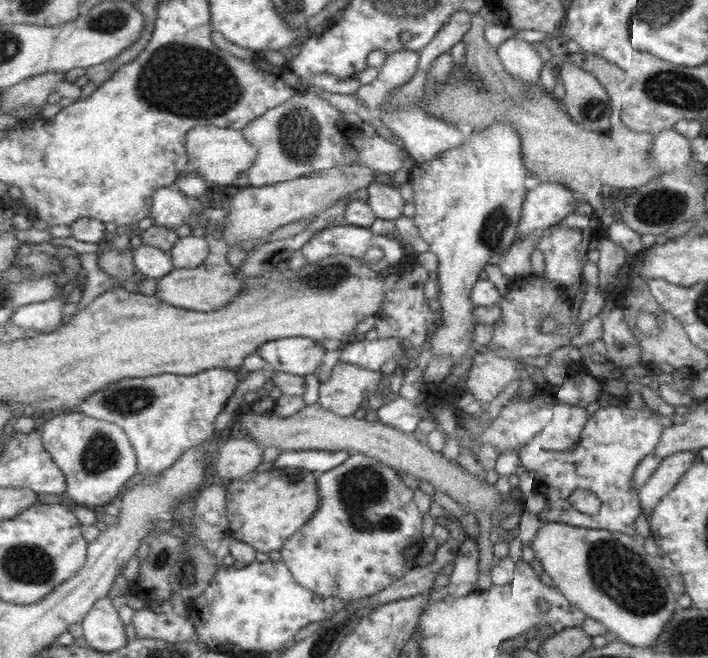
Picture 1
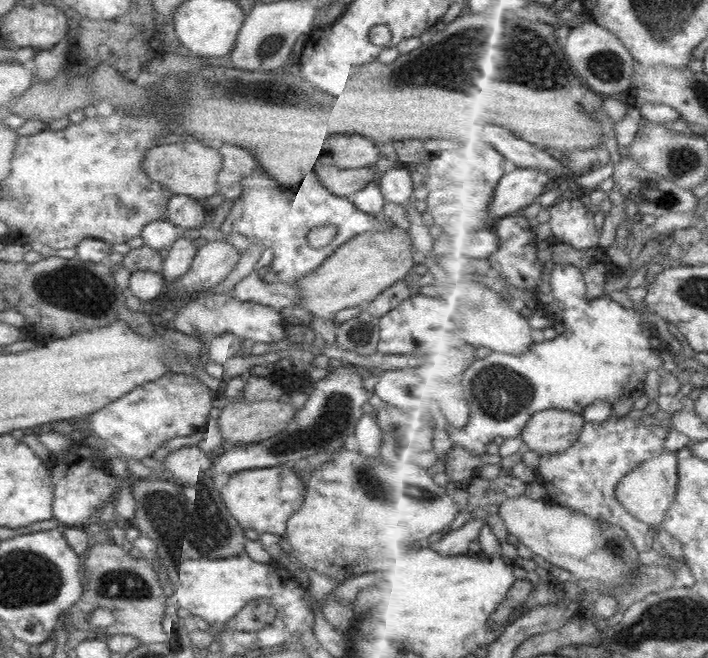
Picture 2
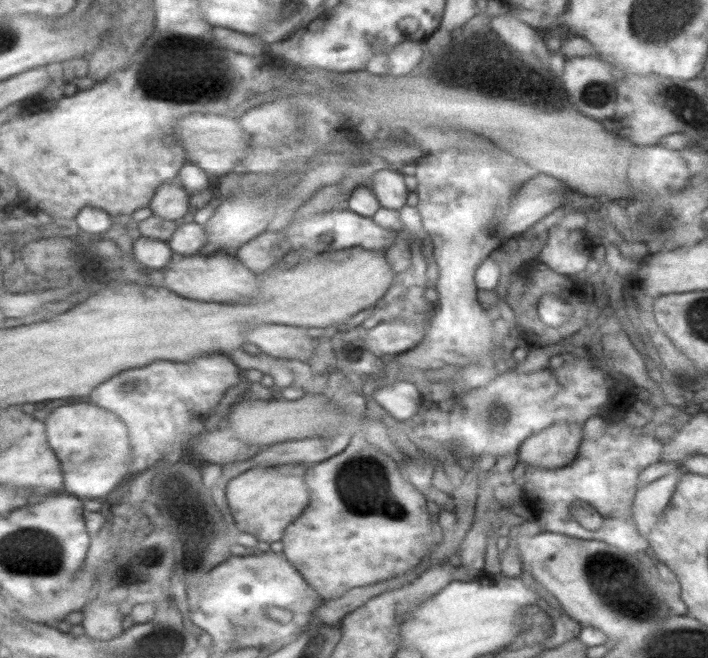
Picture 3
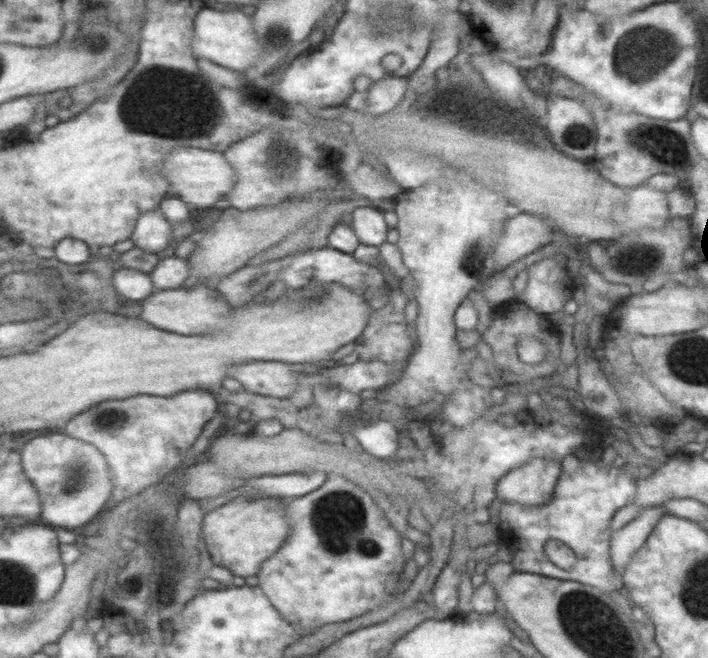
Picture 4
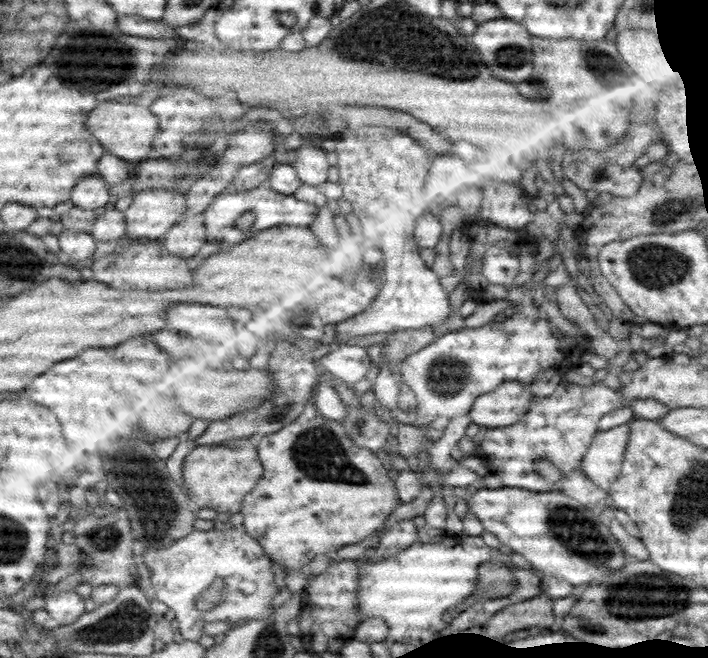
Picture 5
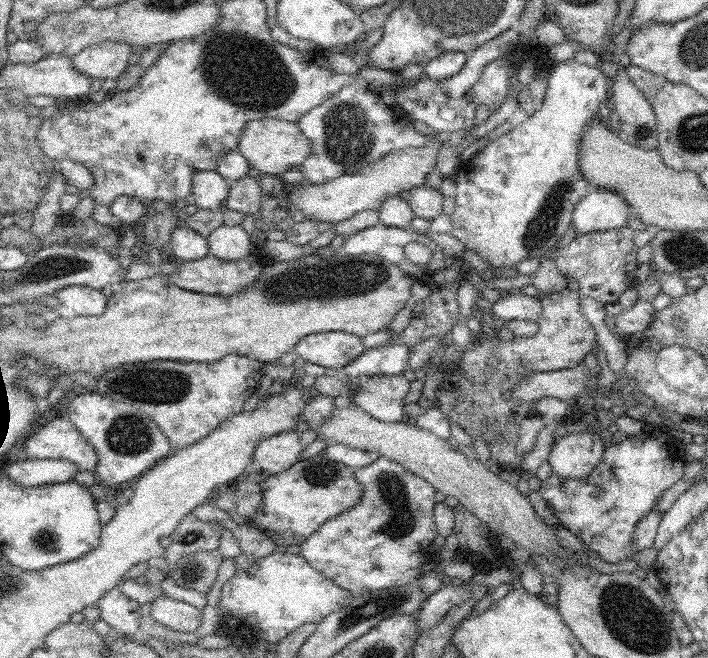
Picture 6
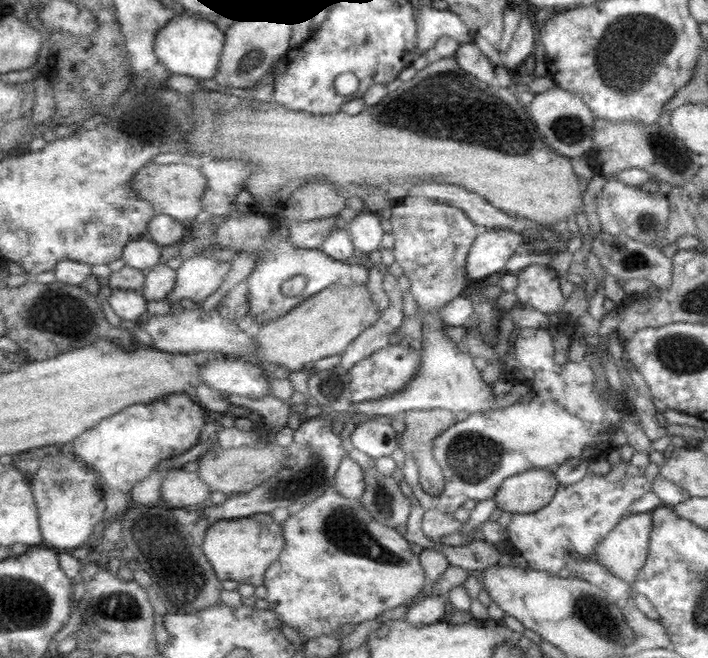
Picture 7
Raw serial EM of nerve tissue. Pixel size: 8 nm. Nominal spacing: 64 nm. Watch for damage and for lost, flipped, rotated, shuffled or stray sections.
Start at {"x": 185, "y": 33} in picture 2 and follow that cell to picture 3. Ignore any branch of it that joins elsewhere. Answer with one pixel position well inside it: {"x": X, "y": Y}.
{"x": 238, "y": 2}

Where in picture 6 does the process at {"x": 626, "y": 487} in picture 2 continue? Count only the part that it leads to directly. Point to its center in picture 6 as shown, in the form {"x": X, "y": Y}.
{"x": 691, "y": 504}

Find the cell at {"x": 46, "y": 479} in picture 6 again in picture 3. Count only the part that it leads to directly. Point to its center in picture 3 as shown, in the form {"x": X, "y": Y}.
{"x": 0, "y": 500}

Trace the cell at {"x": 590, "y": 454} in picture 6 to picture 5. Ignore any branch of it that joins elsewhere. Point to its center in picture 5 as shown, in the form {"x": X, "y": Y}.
{"x": 508, "y": 404}

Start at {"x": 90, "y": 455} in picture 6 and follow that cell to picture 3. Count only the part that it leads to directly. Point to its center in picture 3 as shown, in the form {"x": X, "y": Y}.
{"x": 20, "y": 456}

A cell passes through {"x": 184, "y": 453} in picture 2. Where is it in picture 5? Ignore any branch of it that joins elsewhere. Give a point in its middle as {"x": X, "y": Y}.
{"x": 167, "y": 421}

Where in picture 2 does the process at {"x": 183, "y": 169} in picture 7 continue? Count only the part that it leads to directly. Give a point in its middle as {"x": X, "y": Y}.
{"x": 191, "y": 168}

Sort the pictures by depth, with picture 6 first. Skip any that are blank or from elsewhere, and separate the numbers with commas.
6, 1, 4, 3, 5, 7, 2

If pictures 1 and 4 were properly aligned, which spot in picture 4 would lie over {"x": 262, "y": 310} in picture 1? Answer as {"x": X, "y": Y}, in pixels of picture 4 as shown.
{"x": 244, "y": 334}

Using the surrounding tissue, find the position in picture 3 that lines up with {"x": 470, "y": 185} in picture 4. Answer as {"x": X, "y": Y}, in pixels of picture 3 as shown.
{"x": 489, "y": 147}

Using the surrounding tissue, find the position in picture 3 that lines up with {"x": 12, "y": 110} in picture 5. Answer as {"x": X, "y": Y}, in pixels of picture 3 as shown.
{"x": 96, "y": 116}

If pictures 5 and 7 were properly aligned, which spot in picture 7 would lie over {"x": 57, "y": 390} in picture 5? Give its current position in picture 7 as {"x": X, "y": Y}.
{"x": 101, "y": 446}

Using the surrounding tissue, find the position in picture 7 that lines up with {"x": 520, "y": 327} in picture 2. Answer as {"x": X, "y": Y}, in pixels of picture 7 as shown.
{"x": 490, "y": 392}

